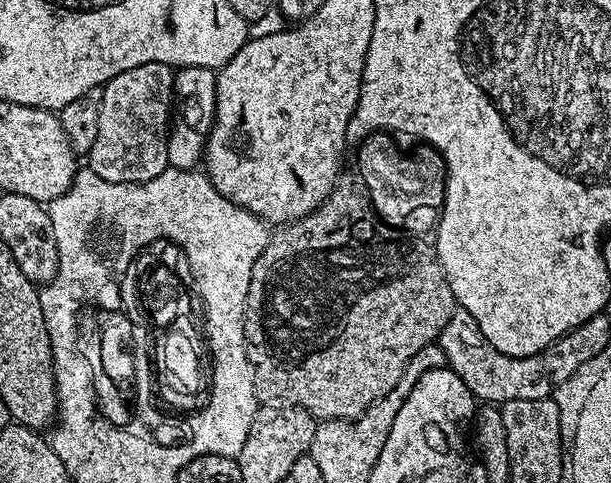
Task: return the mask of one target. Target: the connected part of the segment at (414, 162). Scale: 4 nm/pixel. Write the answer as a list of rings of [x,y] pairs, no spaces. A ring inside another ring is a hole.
[[[375,132],[363,141],[364,147],[377,148],[373,160],[361,158],[356,161],[357,165],[363,168],[371,190],[373,190],[374,208],[378,216],[385,223],[399,226],[400,223],[413,212],[423,208],[439,208],[445,203],[445,184],[448,176],[448,169],[445,166],[445,159],[436,148],[424,142],[418,143],[417,149],[408,156],[405,152],[397,149],[396,139],[391,138],[390,133]],[[403,190],[403,199],[399,199],[397,191]]]

